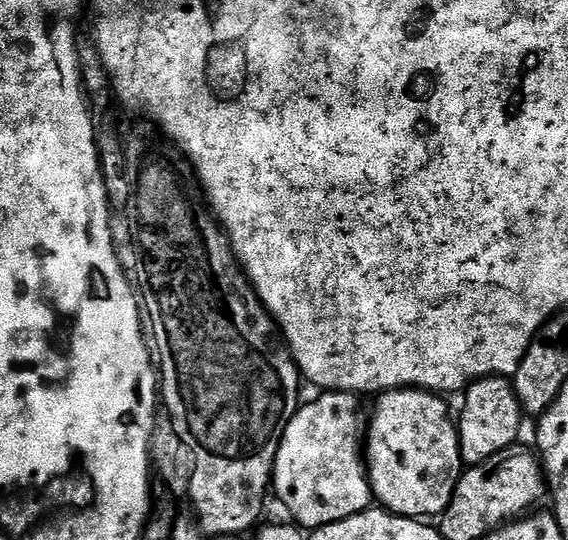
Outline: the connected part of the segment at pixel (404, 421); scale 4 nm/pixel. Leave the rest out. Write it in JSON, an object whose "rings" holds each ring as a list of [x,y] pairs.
{"rings":[[[411,387],[389,389],[375,401],[364,437],[364,464],[373,500],[401,517],[438,519],[464,472],[458,427],[455,418],[450,418],[447,398]]]}

